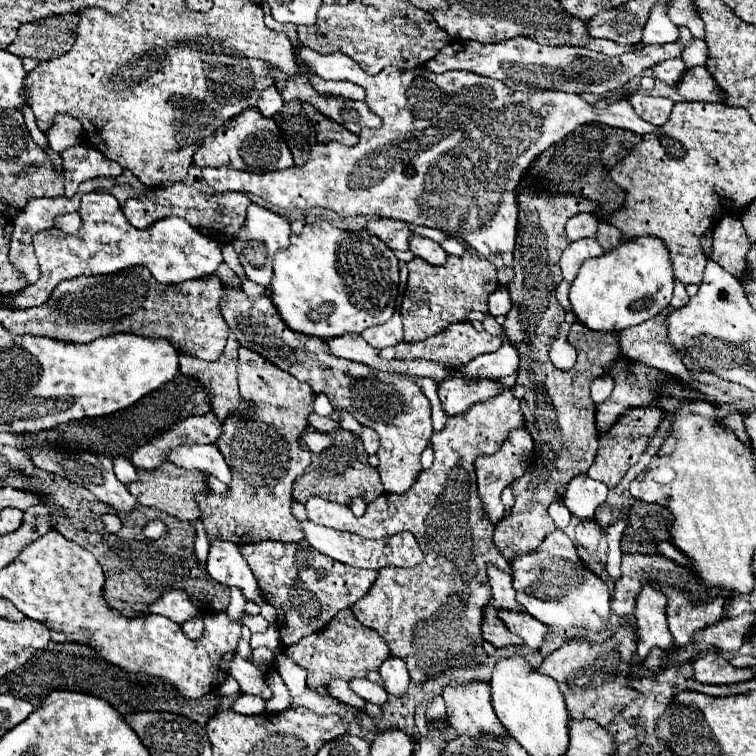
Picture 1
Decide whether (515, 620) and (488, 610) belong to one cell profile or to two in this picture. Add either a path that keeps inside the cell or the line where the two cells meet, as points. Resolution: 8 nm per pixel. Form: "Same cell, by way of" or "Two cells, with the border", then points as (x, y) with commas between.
Two cells, with the border (496, 606), (498, 620), (501, 620), (502, 624), (505, 624), (505, 627), (511, 633), (518, 635), (523, 643)

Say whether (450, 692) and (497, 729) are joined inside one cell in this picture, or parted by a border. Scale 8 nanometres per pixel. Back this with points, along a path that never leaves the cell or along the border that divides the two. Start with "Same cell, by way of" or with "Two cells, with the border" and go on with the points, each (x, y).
Same cell, by way of (473, 711)

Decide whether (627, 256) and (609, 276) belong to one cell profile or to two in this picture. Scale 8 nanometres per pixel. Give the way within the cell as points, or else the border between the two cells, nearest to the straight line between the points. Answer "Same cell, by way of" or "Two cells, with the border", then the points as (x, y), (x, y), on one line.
Same cell, by way of (618, 266)

